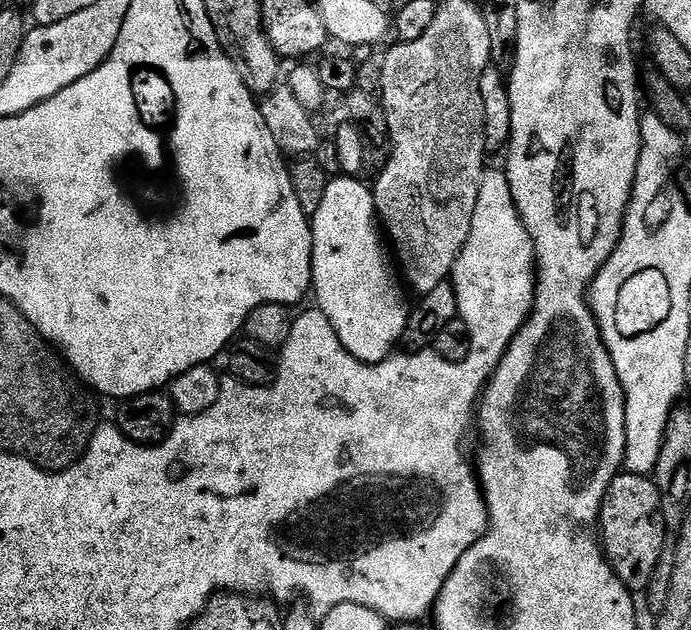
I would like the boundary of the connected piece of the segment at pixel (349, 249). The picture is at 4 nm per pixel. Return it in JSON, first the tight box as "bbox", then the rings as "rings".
{"bbox":[310,174,410,364],"rings":[[[343,174],[329,179],[326,194],[322,194],[322,206],[318,206],[318,210],[310,217],[312,226],[311,291],[314,296],[316,292],[315,303],[320,311],[324,312],[328,324],[334,326],[334,334],[338,334],[338,342],[346,346],[348,353],[364,364],[381,364],[393,355],[395,348],[392,347],[396,343],[399,345],[404,339],[410,304],[404,301],[405,289],[394,267],[394,260],[388,257],[388,252],[384,249],[386,240],[382,235],[381,225],[378,223],[376,200],[372,196],[372,188],[364,185],[362,181],[363,179],[355,176]]]}

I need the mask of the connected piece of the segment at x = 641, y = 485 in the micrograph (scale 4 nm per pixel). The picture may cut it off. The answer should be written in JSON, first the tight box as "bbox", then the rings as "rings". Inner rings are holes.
{"bbox":[598,470,670,593],"rings":[[[624,470],[615,476],[600,507],[598,535],[604,557],[610,562],[614,574],[618,574],[629,592],[643,593],[650,578],[654,578],[654,570],[664,553],[664,539],[669,539],[670,536],[668,529],[664,527],[660,487],[651,475],[639,476]]]}

